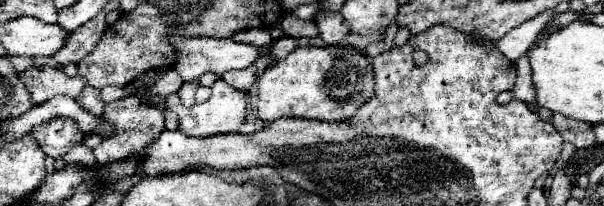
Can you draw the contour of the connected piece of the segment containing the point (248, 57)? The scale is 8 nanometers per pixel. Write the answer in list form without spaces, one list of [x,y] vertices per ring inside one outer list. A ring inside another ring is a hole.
[[[172,37],[170,43],[178,49],[178,61],[174,65],[174,71],[178,71],[184,81],[192,81],[206,71],[222,75],[228,69],[246,69],[246,67],[254,65],[254,61],[260,55],[270,55],[270,51],[264,49],[264,47],[254,47],[254,45],[248,45],[248,43],[236,43],[232,39],[208,39],[208,37],[182,39],[182,37]]]

